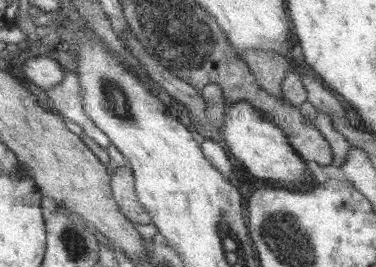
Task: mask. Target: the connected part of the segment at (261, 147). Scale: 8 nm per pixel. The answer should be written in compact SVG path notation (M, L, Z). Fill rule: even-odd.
M227 103L225 109L229 111L225 117L225 123L219 129L233 157L241 161L251 175L269 179L279 189L309 191L317 185L317 181L313 179L313 173L305 165L305 159L291 145L289 135L275 123L265 121L265 113L261 109L257 109L253 103L235 103L235 105Z

